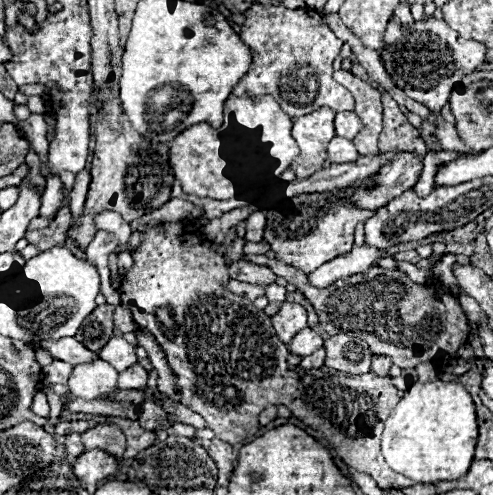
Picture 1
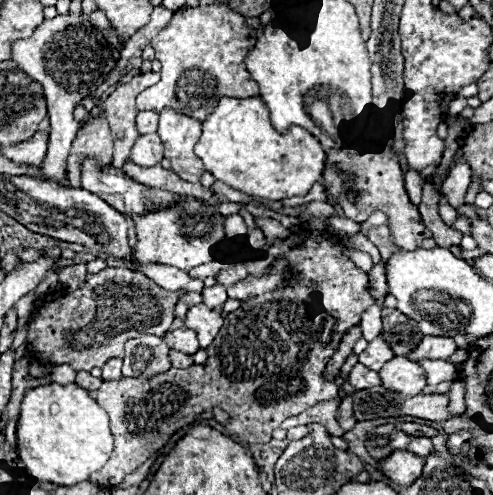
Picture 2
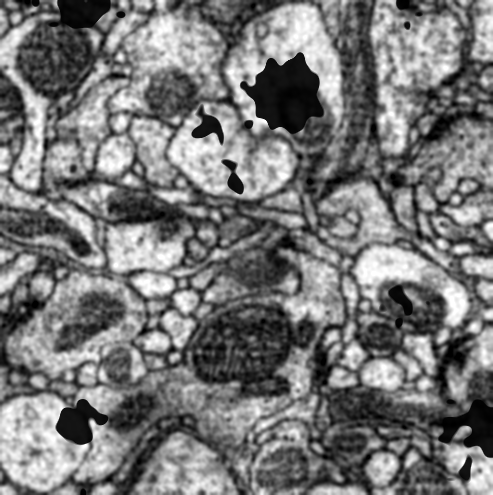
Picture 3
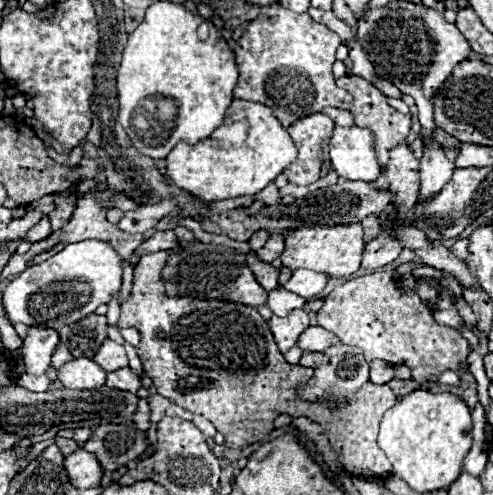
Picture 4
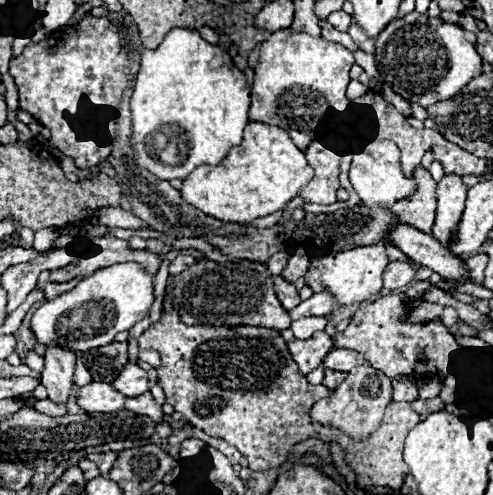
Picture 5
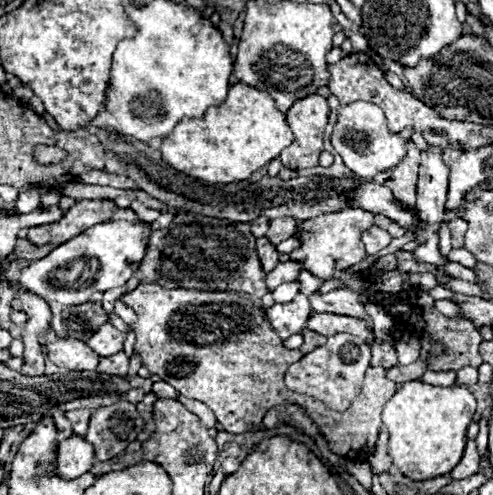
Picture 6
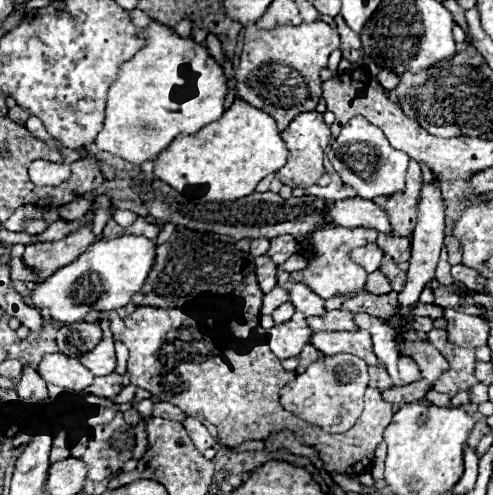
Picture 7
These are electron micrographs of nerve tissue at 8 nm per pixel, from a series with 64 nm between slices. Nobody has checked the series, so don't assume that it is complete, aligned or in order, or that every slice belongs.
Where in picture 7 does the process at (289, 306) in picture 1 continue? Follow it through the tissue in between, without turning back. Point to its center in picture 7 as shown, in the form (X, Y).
(285, 340)

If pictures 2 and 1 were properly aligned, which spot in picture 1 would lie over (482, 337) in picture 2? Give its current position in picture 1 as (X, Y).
(10, 337)

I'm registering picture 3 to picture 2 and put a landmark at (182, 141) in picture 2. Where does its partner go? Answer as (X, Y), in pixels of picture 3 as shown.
(154, 144)

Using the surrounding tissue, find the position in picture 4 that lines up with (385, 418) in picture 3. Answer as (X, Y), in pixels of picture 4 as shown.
(82, 418)

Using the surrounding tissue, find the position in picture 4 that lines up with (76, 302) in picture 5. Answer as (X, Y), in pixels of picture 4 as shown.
(55, 277)

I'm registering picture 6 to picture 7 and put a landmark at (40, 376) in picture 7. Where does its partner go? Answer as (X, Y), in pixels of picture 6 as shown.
(41, 358)

